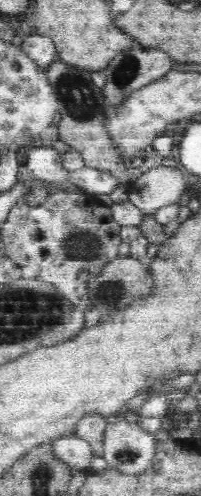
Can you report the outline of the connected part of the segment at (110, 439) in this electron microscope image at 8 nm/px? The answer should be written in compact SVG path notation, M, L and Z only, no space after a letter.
M119 420L105 430L103 458L110 469L125 475L142 474L157 455L152 429L144 430L139 423Z

